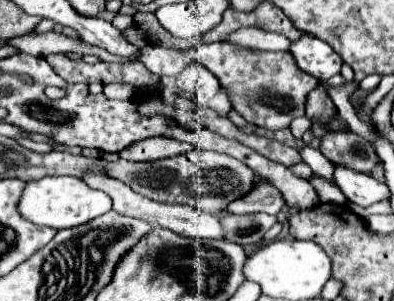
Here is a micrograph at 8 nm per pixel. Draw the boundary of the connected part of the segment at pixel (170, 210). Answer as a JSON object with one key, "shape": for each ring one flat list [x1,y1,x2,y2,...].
{"shape":[[85,175,83,177,85,183,89,183,91,187,95,189,101,189,105,193,109,193,109,197,113,199,113,209,117,213,125,213,125,215,133,215,133,217,139,217,147,223,153,223,153,225,159,225,159,227,165,227,165,229,171,229,179,235,185,235,185,237,193,237,193,239,221,239,223,237,223,231,221,231,221,225,219,225,219,219,211,213,203,213,195,207,189,207,189,205,167,205,167,203,157,203,157,201,151,201,135,191,131,191,129,185,117,181,117,179,111,179,111,177,105,177,105,175]]}

